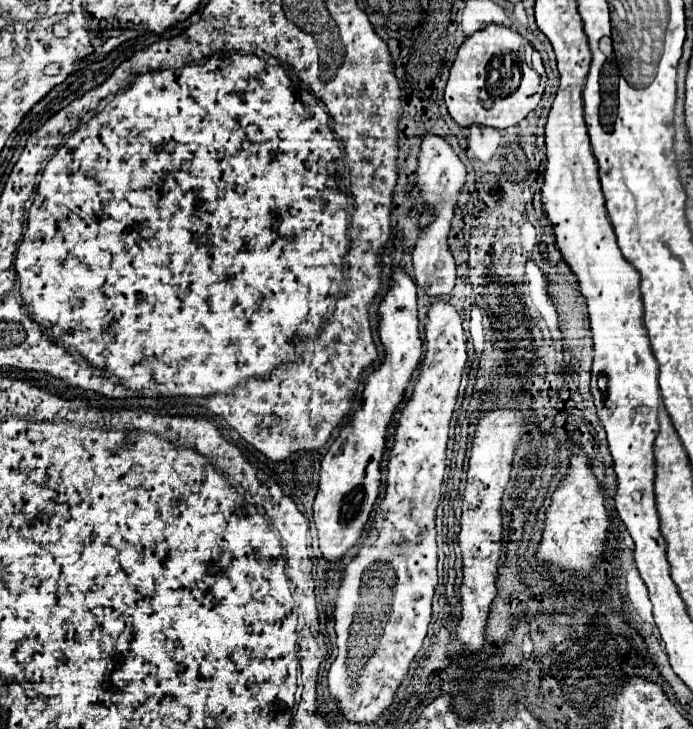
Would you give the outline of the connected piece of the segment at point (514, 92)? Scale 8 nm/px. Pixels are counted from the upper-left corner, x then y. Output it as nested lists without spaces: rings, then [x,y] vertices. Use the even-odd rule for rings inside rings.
[[[490,24],[484,30],[468,36],[460,46],[458,56],[450,68],[450,78],[444,90],[444,100],[450,116],[460,126],[492,126],[498,130],[516,126],[524,120],[540,102],[546,86],[546,70],[540,54],[518,32]],[[492,100],[492,108],[484,108],[484,102]]]

